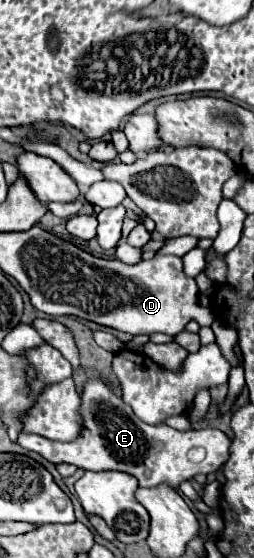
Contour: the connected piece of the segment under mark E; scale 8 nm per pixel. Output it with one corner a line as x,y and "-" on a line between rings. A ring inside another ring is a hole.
101,377
87,379
79,397
81,397
79,413
81,413
83,429
81,429
77,439
59,443
59,441
49,441
49,439
41,437
41,435
19,433
19,445
29,449
29,451
39,453
41,457
45,457
47,461
51,461
55,465
57,463
71,463
71,465
75,465
79,469
95,471
95,473
97,471
123,471
123,473
129,473
129,475
133,475
139,481
139,487
155,487
159,483
169,483
169,485
173,485
173,489
177,489
185,479
193,479
197,473
217,471
217,469
223,467
223,461
229,459
227,455
229,455
231,439
223,431
211,429
211,427
197,429
197,431
177,431
177,429
167,427
167,425
147,425
133,413
133,409
121,397
117,397
111,391
111,387
-
195,449
203,451
201,457
195,457

